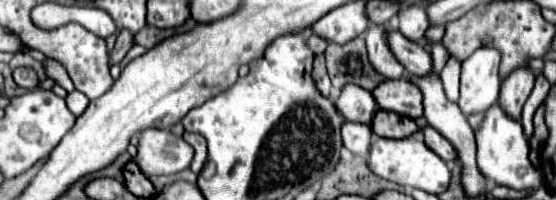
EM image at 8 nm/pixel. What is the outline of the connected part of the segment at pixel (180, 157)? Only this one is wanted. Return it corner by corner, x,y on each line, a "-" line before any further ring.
143,130
139,134
135,162
145,176
175,174
189,168
193,148
169,130

